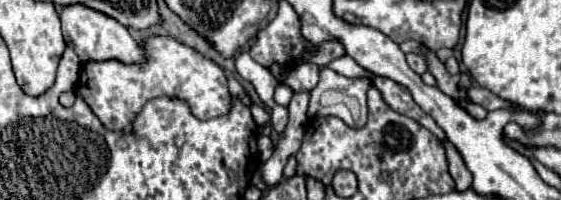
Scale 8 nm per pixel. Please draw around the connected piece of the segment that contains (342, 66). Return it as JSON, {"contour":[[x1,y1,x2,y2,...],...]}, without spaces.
{"contour":[[341,57,341,59,335,59,331,65,329,65,333,71,337,71,337,73,345,73,347,77,353,77,353,79,361,79,361,77,365,77,365,79,373,79,373,75,367,71,367,69,363,69,355,59,351,59,351,57]]}

